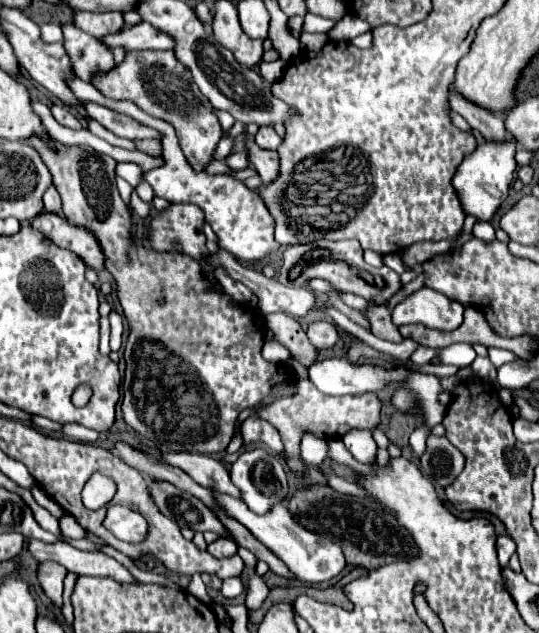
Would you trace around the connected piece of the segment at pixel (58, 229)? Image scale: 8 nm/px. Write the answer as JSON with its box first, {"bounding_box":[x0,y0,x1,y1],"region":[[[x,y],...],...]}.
{"bounding_box":[32,210,104,270],"region":[[[46,210],[32,220],[32,226],[60,248],[76,252],[86,266],[94,270],[104,270],[104,252],[100,252],[100,244],[96,244],[96,236],[92,236],[88,228],[76,228],[76,224],[68,224],[62,214]]]}

